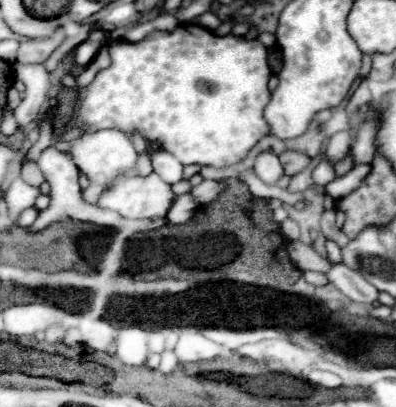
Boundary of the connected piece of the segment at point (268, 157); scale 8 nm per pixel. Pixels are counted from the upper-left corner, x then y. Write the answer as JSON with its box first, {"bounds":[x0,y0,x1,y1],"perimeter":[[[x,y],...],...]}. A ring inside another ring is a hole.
{"bounds":[253,151,283,185],"perimeter":[[[261,151],[257,157],[255,157],[255,167],[253,167],[259,175],[261,181],[269,183],[269,185],[275,185],[277,179],[283,175],[283,167],[279,163],[279,157],[271,151]]]}

